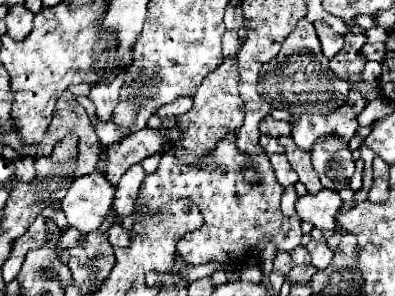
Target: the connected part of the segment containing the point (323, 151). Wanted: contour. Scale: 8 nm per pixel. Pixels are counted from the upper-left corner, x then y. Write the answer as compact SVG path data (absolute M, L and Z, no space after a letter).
M338 137L324 139L314 145L312 165L322 181L322 187L332 191L346 187L354 173L354 161L348 143Z

